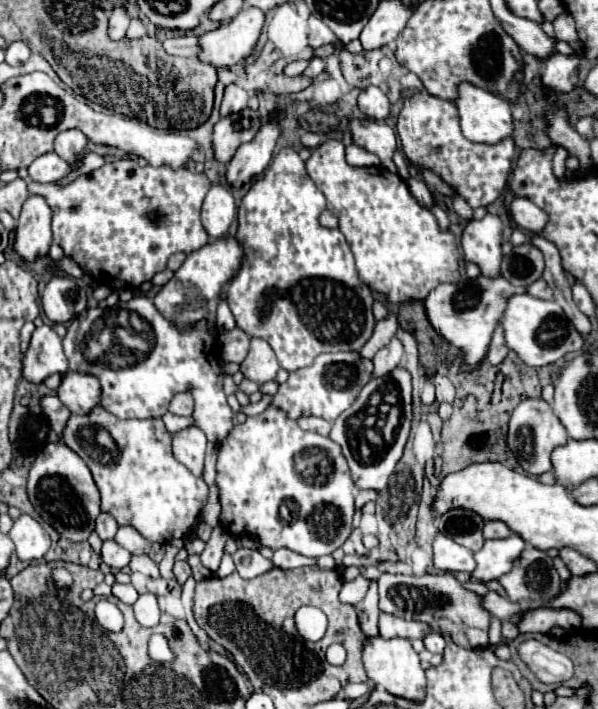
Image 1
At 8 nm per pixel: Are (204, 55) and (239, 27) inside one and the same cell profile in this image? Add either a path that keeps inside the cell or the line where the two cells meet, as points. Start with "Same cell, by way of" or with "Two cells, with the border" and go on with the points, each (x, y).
Same cell, by way of (224, 43)

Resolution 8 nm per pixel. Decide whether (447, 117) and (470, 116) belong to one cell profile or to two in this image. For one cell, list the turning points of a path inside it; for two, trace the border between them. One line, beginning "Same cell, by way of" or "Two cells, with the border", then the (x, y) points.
Two cells, with the border (454, 102), (454, 106), (456, 106), (459, 112), (460, 128), (463, 135), (469, 141), (496, 145), (503, 141), (503, 139), (513, 137)

